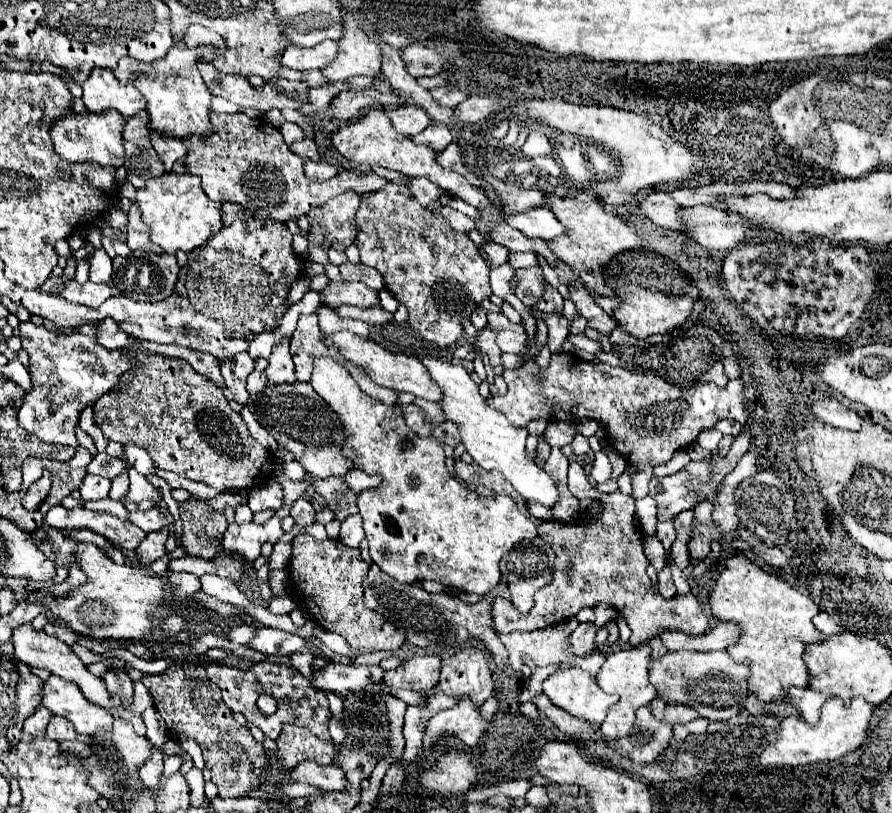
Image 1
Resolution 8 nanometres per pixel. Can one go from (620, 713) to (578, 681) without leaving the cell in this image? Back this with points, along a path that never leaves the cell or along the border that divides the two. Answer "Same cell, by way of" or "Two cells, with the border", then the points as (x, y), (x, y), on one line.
Two cells, with the border (595, 676), (596, 683), (602, 691), (609, 694), (617, 694), (618, 696), (617, 703), (608, 709), (608, 714), (599, 727)

